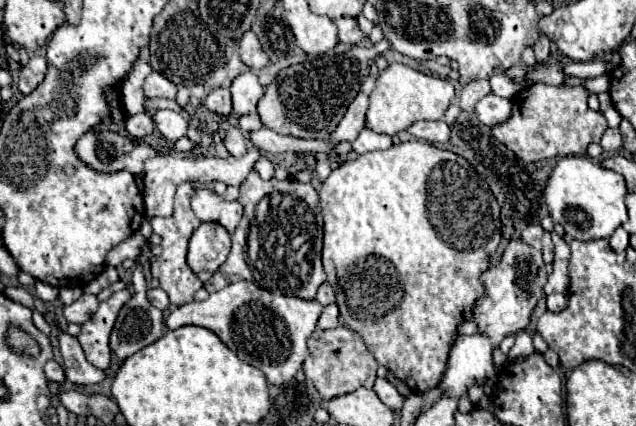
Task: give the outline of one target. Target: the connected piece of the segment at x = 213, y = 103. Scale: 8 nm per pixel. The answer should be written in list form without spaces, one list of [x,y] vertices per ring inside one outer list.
[[[214,89],[214,91],[206,97],[204,105],[206,105],[210,111],[214,111],[214,113],[218,113],[218,115],[222,115],[222,117],[228,117],[228,115],[232,113],[230,89]]]

